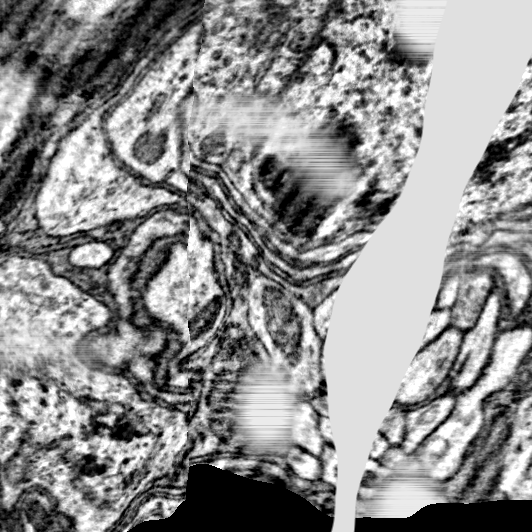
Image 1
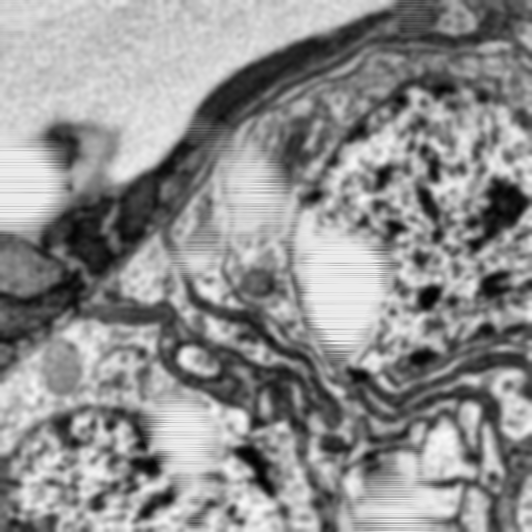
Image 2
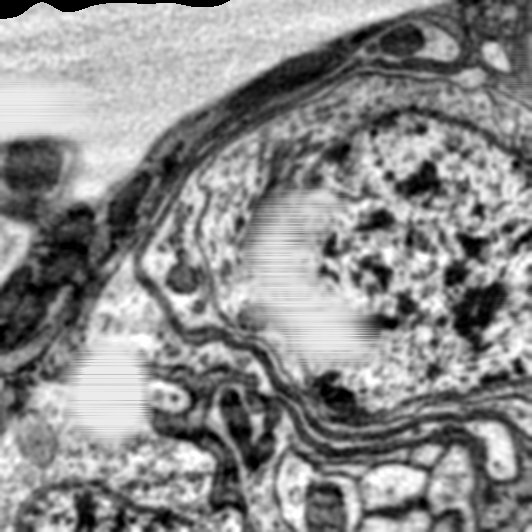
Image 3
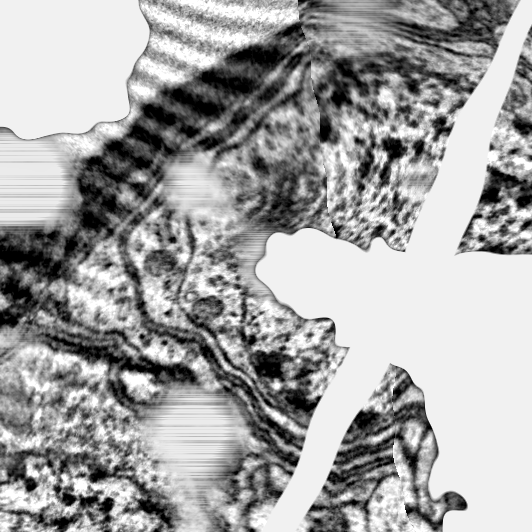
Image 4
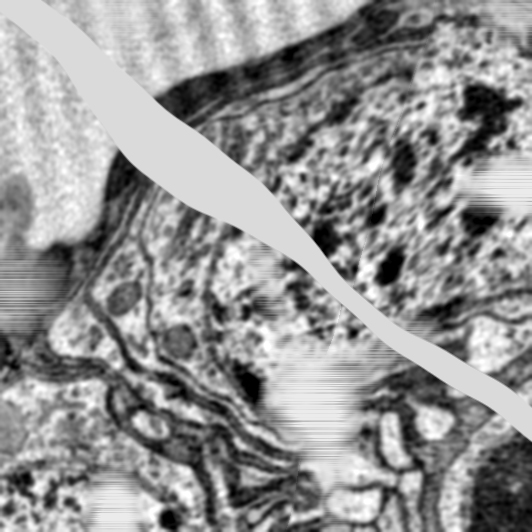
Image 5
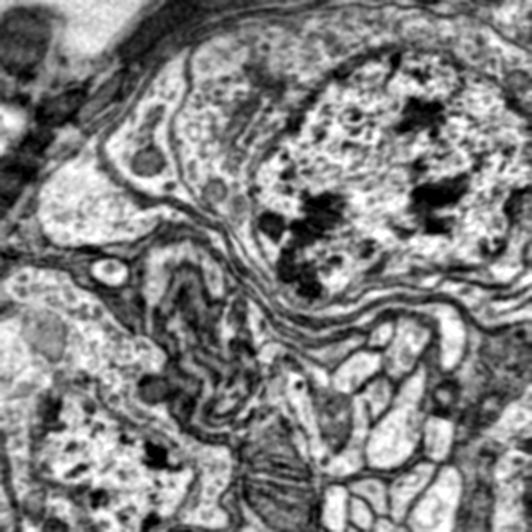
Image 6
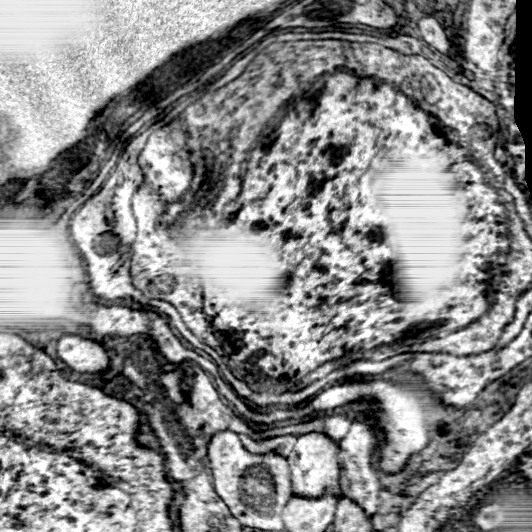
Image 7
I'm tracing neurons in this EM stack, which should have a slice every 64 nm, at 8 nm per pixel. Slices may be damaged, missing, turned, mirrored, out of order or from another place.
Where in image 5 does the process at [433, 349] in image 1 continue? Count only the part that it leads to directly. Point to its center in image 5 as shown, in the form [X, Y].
[359, 507]

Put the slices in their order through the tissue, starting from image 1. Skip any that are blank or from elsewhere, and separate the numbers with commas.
1, 6, 3, 7, 4, 2, 5

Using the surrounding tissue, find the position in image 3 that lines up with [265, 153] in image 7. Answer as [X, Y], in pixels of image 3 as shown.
[328, 167]

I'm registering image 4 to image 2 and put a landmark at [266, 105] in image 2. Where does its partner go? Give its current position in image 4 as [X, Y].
[225, 146]

